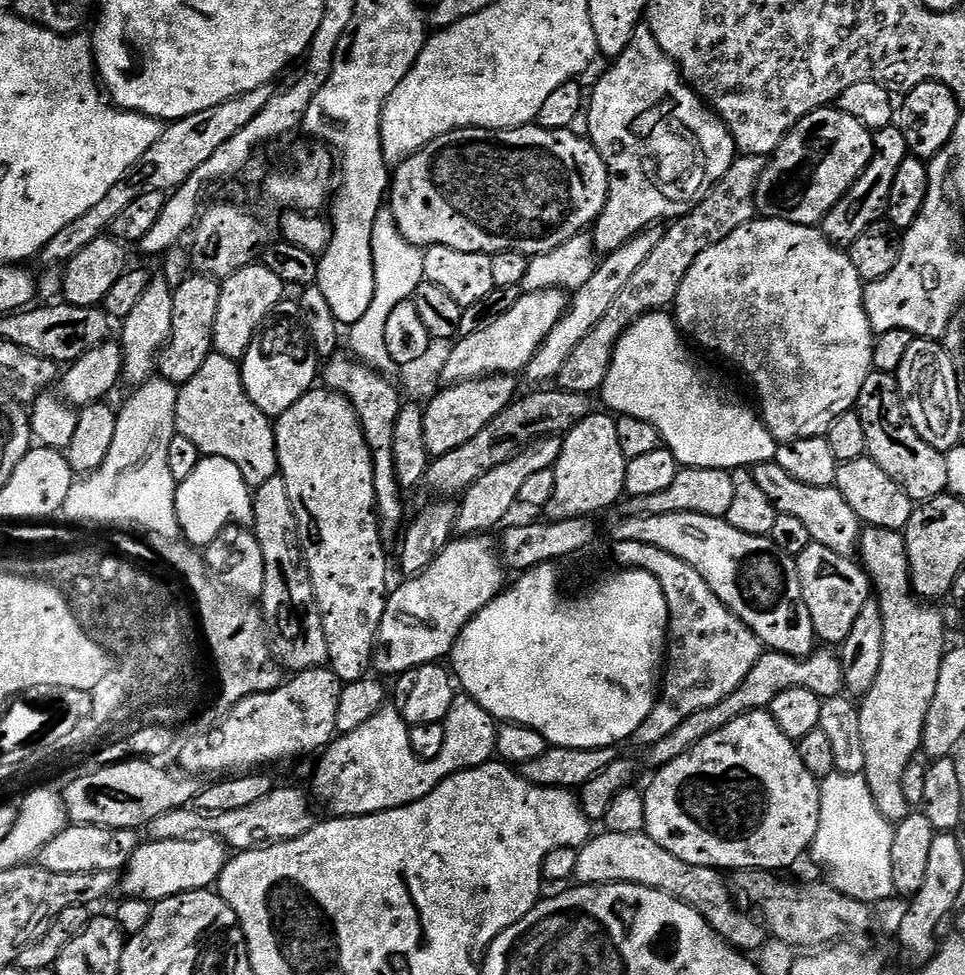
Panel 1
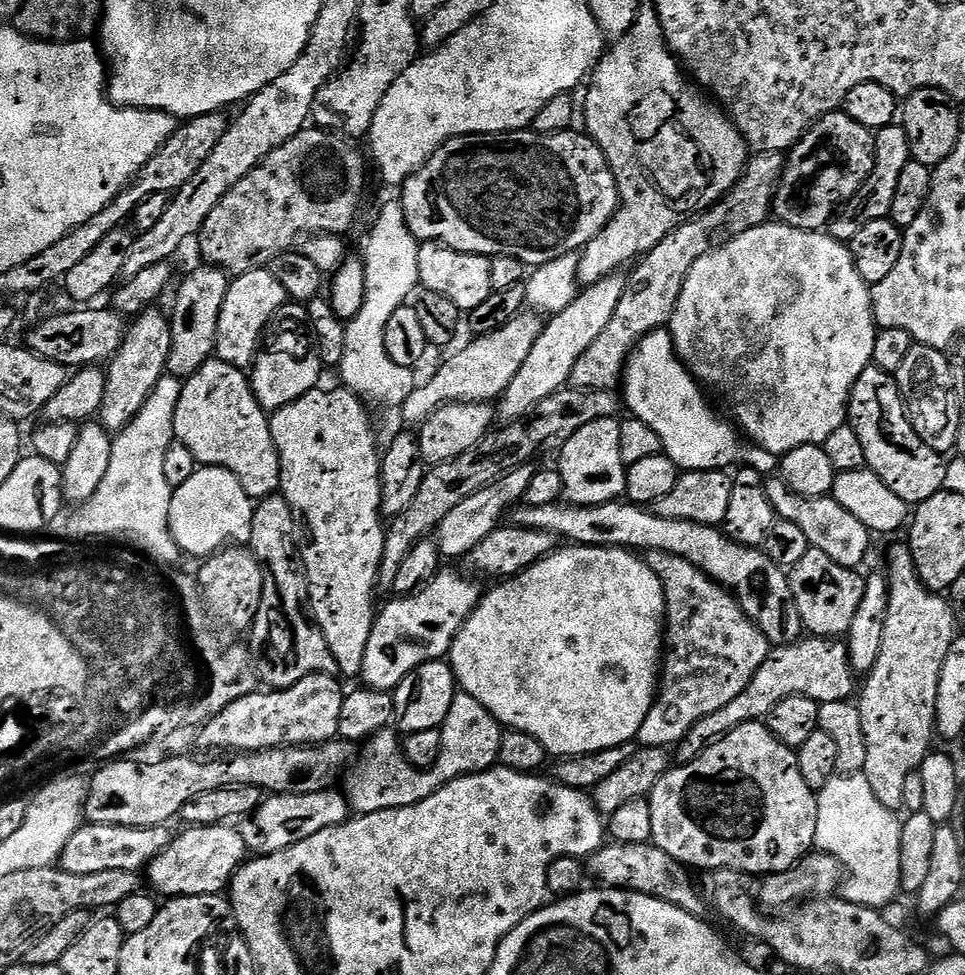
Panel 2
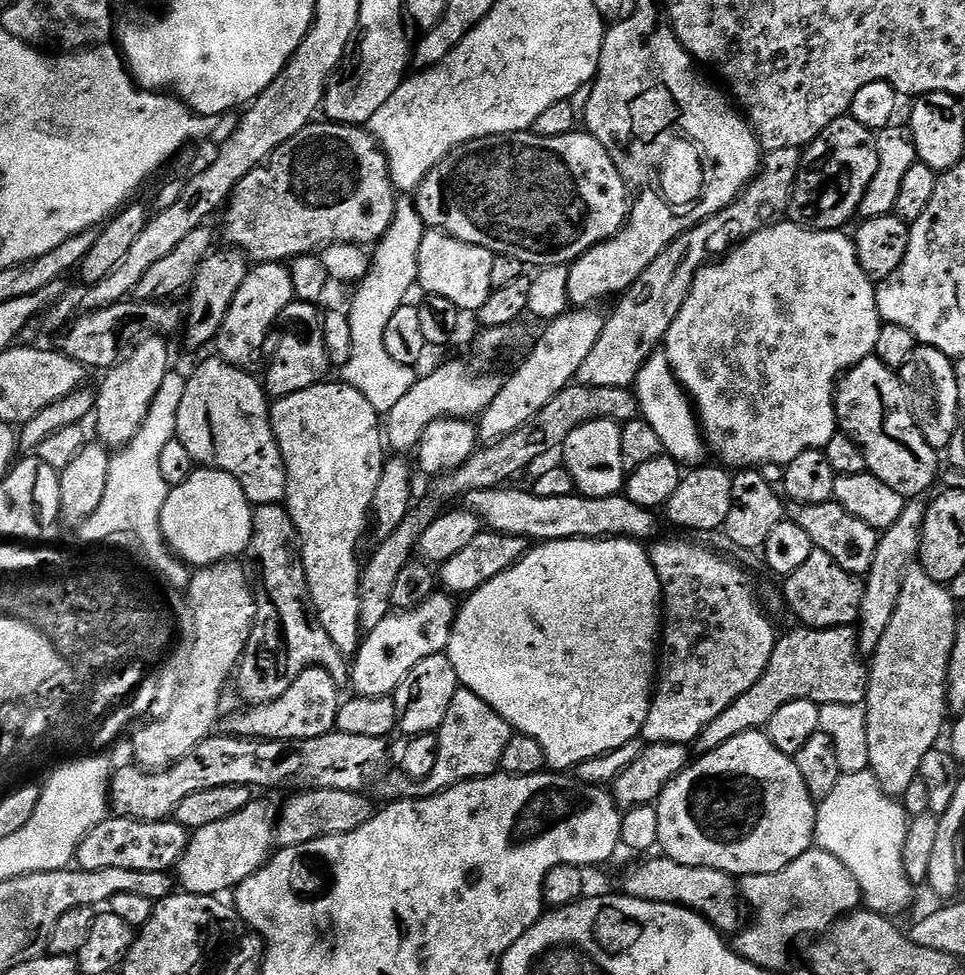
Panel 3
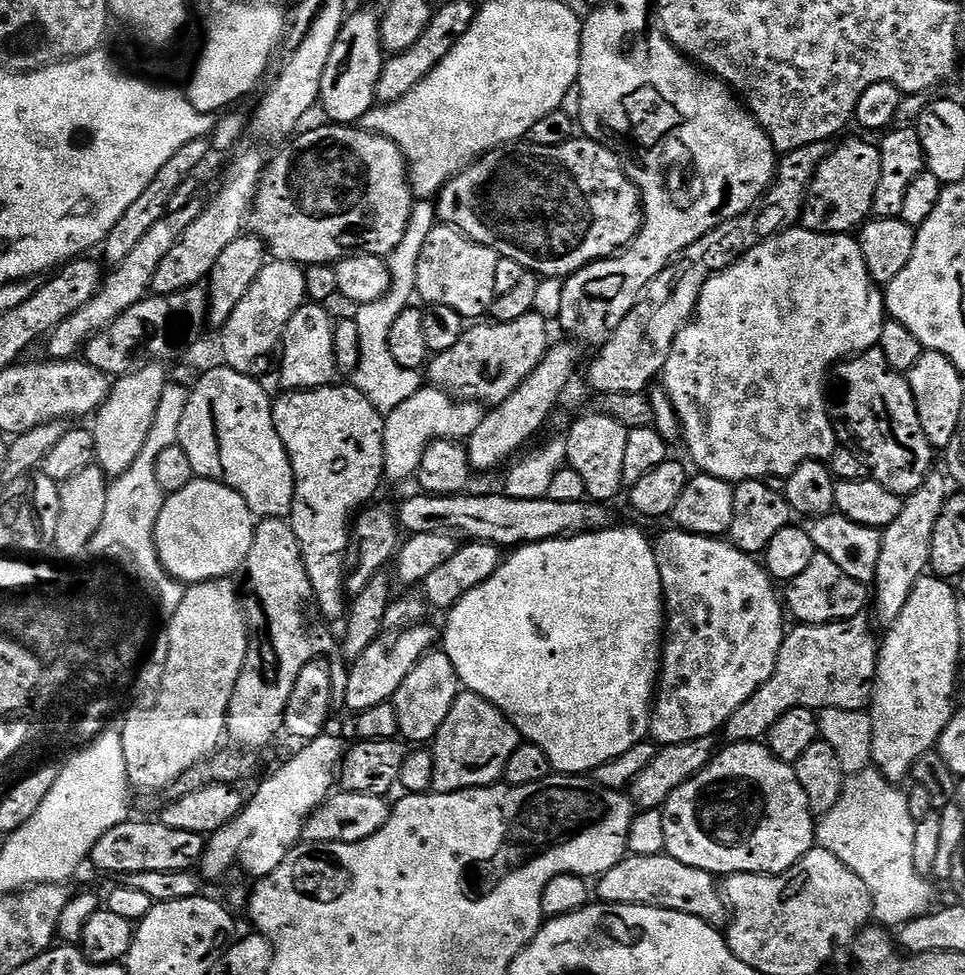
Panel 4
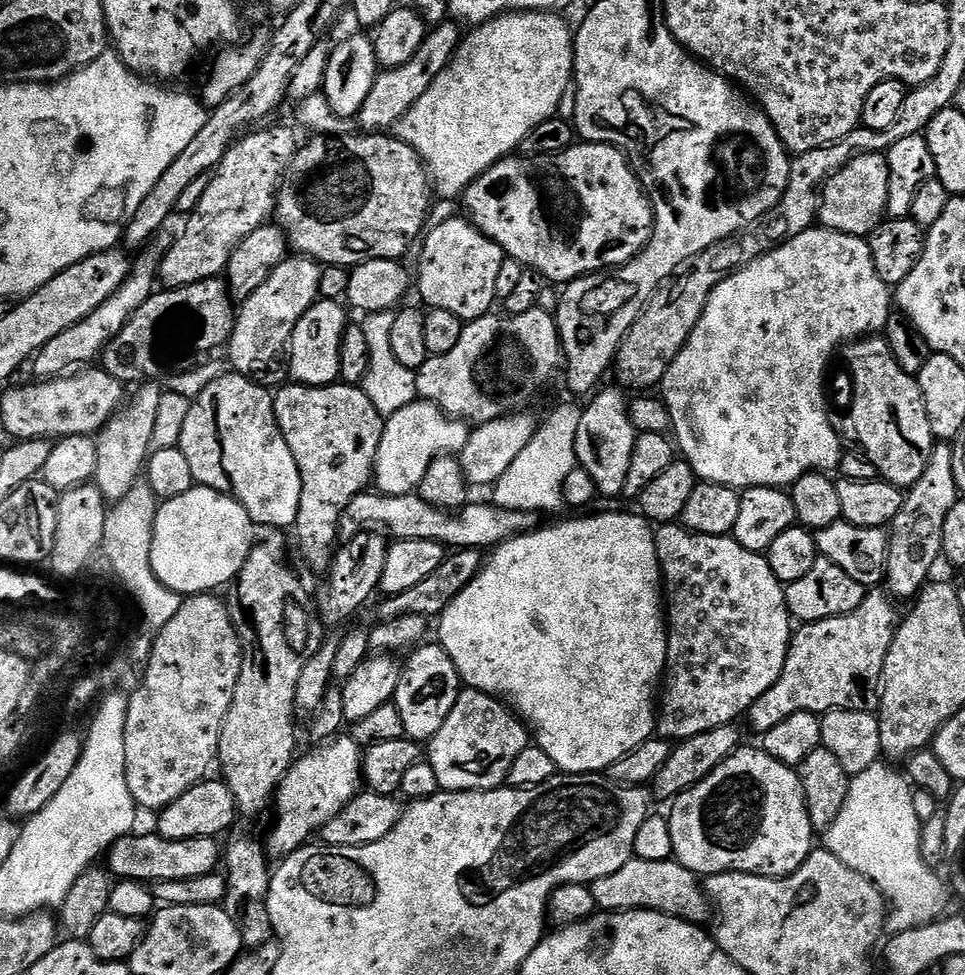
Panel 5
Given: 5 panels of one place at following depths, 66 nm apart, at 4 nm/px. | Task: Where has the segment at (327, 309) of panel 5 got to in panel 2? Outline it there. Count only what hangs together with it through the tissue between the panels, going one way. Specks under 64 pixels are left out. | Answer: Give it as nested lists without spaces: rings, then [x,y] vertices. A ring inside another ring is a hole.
[[[288,316],[284,320],[284,332],[292,336],[289,340],[276,340],[272,344],[272,349],[261,351],[257,355],[255,364],[250,369],[250,383],[252,393],[256,395],[256,400],[269,413],[274,413],[282,406],[302,398],[302,394],[312,391],[321,383],[320,368],[320,344],[315,338],[308,338],[308,341],[299,340],[298,337],[306,332],[306,324],[303,319],[295,320]]]

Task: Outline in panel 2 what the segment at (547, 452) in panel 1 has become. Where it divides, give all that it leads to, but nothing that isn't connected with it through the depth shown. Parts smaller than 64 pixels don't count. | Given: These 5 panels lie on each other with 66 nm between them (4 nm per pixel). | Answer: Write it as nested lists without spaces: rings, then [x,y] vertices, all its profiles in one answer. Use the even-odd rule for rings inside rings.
[[[531,467],[515,468],[513,472],[508,472],[502,478],[495,480],[493,484],[487,484],[482,490],[470,494],[470,498],[458,502],[458,506],[454,506],[454,510],[450,510],[446,518],[442,518],[442,522],[436,527],[434,533],[436,545],[440,547],[441,557],[467,557],[468,553],[474,550],[474,546],[478,546],[482,538],[486,538],[486,534],[501,527],[503,520],[500,519],[507,514],[508,508],[510,512],[523,501],[526,486],[530,486],[532,474]]]

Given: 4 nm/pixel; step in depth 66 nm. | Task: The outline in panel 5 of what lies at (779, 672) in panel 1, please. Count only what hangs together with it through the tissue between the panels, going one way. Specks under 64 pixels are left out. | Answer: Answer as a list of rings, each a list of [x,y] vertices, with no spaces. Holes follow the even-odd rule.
[[[883,587],[865,591],[862,606],[845,616],[826,618],[822,622],[800,624],[788,644],[786,666],[782,674],[746,713],[746,721],[756,734],[778,726],[790,714],[830,710],[876,712],[884,679],[886,654],[894,642],[898,627],[897,601]]]

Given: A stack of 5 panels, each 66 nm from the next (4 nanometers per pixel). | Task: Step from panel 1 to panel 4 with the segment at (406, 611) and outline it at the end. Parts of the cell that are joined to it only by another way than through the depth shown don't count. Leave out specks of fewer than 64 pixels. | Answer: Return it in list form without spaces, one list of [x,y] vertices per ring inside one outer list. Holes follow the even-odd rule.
[[[425,622],[416,628],[395,633],[389,644],[378,639],[349,667],[350,690],[346,690],[346,708],[355,714],[362,710],[370,710],[370,706],[389,703],[395,697],[396,691],[402,686],[406,674],[414,670],[414,666],[423,656],[433,651],[438,644],[438,632],[431,628],[431,623]]]

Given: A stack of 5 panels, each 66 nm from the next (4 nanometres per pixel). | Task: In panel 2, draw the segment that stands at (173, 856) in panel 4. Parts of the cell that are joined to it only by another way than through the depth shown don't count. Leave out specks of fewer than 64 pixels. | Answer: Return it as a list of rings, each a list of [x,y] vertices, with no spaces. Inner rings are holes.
[[[88,822],[68,840],[58,866],[70,874],[96,874],[105,870],[141,871],[172,843],[174,836],[169,830],[167,825],[140,828]]]

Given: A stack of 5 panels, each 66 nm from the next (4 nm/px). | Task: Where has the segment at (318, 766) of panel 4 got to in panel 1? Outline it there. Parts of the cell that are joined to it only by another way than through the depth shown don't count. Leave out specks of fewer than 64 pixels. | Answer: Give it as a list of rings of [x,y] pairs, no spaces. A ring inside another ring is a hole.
[[[194,836],[190,840],[153,840],[141,843],[128,860],[122,872],[122,892],[125,897],[138,896],[141,900],[155,902],[177,896],[183,892],[202,892],[211,889],[217,883],[230,859],[229,849],[223,840],[216,836]]]

